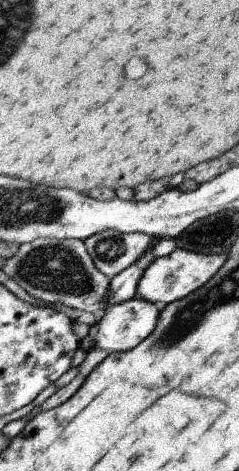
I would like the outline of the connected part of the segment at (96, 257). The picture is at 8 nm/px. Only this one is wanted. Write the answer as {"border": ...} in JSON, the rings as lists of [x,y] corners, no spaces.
{"border":[[[104,230],[82,242],[94,267],[111,278],[136,261],[144,250],[152,247],[154,239],[140,232],[125,234],[116,230]]]}

